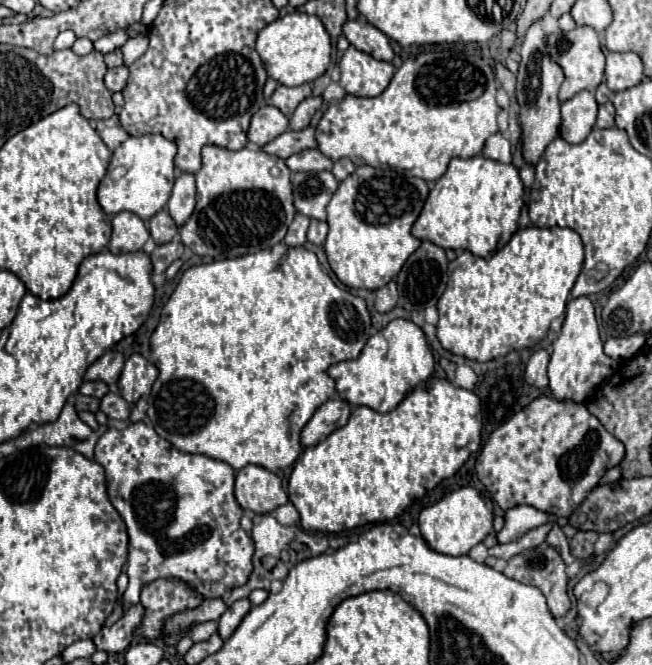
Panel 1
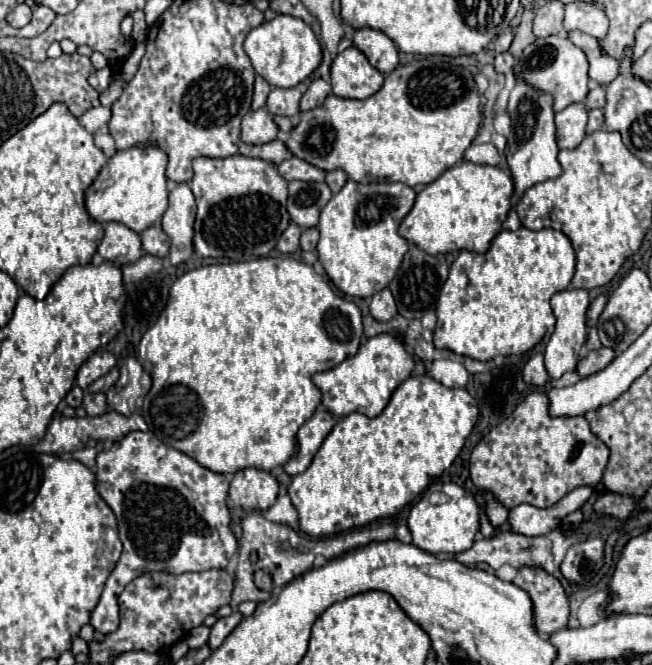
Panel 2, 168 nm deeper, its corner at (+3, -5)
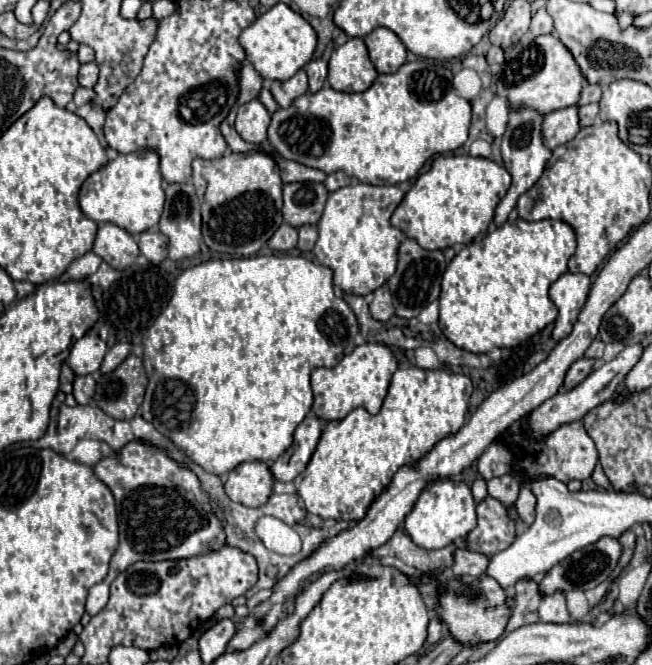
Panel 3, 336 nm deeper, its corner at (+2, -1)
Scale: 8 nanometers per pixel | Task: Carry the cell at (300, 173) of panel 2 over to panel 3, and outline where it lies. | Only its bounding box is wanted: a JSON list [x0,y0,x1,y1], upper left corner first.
[276,158,326,184]

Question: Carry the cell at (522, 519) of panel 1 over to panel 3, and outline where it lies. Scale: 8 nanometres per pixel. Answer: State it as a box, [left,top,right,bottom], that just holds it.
[516,488,536,524]

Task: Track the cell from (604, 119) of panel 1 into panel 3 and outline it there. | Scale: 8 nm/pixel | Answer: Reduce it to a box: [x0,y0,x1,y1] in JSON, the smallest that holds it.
[578,104,598,126]

